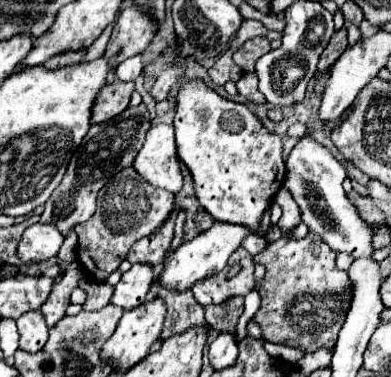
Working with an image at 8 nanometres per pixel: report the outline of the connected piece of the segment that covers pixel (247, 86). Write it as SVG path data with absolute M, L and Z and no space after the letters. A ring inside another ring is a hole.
M243 74L241 80L237 82L237 90L241 96L245 96L247 100L251 100L256 104L263 104L265 97L257 90L257 78L255 74Z

